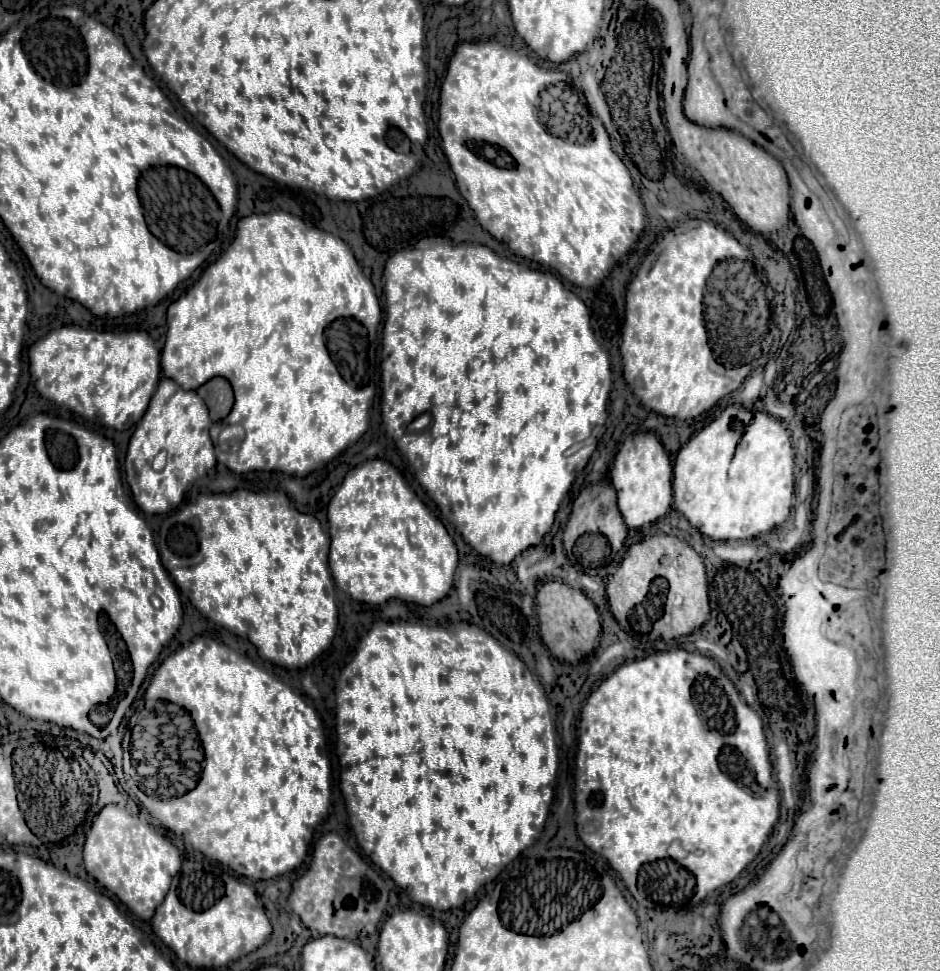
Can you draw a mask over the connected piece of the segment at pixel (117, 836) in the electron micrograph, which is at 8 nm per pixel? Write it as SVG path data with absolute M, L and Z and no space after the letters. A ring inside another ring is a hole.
M105 805L87 833L83 863L87 873L125 903L139 919L151 921L155 909L169 891L171 879L181 867L181 857L171 839L157 833L155 827L141 823L117 805Z

